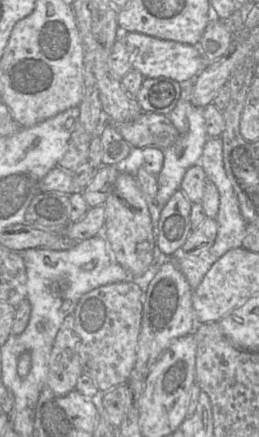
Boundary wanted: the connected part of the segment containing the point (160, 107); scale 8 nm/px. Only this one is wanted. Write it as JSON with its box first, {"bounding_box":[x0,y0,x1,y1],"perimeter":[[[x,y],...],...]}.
{"bounding_box":[135,78,181,115],"perimeter":[[[145,78],[135,99],[145,113],[167,115],[176,107],[181,93],[181,83],[171,78]]]}

